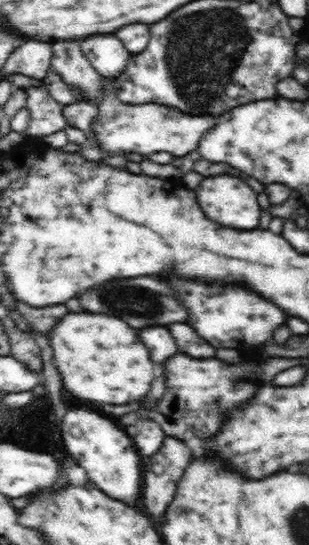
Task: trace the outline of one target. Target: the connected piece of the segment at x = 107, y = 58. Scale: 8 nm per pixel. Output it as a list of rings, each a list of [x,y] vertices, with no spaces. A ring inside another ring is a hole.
[[[92,34],[79,42],[82,52],[99,75],[114,79],[132,54],[115,34]]]

